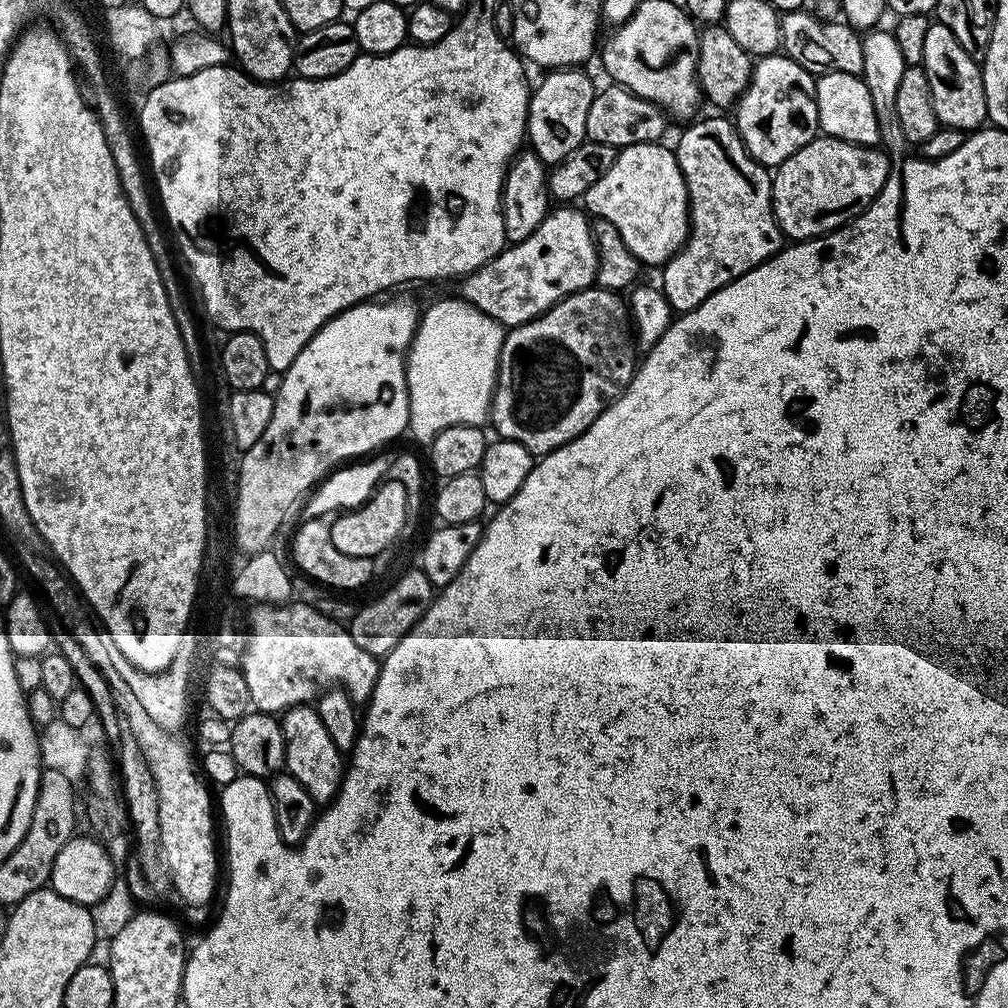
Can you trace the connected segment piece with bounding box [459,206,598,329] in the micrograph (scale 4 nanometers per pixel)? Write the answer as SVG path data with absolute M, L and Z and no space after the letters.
M553 207L542 226L538 226L530 238L508 244L490 262L469 272L459 281L462 299L509 329L538 318L562 298L583 288L593 287L598 254L589 217L577 208Z

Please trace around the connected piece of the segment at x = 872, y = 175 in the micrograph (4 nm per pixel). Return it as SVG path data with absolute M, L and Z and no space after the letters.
M819 135L806 146L786 158L773 171L771 198L772 212L781 233L791 241L816 239L828 232L844 227L872 204L885 185L891 172L891 162L886 152L876 146L848 143L833 136Z

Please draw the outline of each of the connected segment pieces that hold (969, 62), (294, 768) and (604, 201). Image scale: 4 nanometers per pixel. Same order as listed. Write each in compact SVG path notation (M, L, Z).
M939 22L929 23L926 30L926 50L922 65L926 78L930 82L930 102L934 102L934 114L946 128L956 128L965 134L979 129L988 120L986 90L981 65Z
M299 704L296 708L289 708L283 713L280 725L286 742L284 762L287 775L298 778L298 782L306 786L306 794L310 794L317 805L324 806L335 801L344 780L346 760L340 748L334 746L334 738L330 738L326 726L322 726L322 718L315 707Z
M664 142L625 143L617 151L614 166L582 198L583 207L593 217L601 216L618 226L622 242L630 246L630 254L644 266L667 264L688 240L688 191L675 151L666 145Z

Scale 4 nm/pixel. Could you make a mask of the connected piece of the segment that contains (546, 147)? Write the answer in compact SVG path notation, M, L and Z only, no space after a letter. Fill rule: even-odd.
M579 67L558 68L547 73L548 76L540 85L531 89L528 97L528 130L526 133L527 143L531 151L538 154L538 158L546 166L560 164L571 154L578 145L586 139L586 110L590 110L590 102L594 102L598 91L597 85L592 85L592 80L586 73L580 72Z

